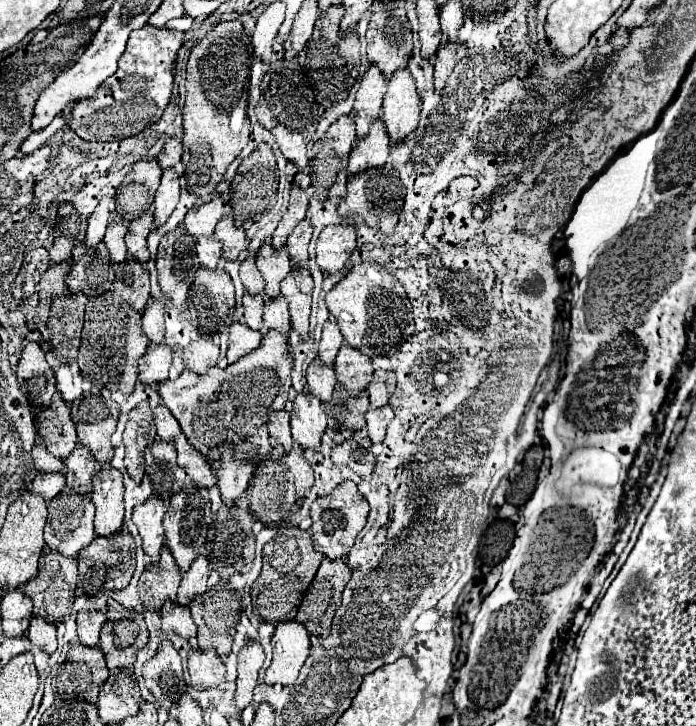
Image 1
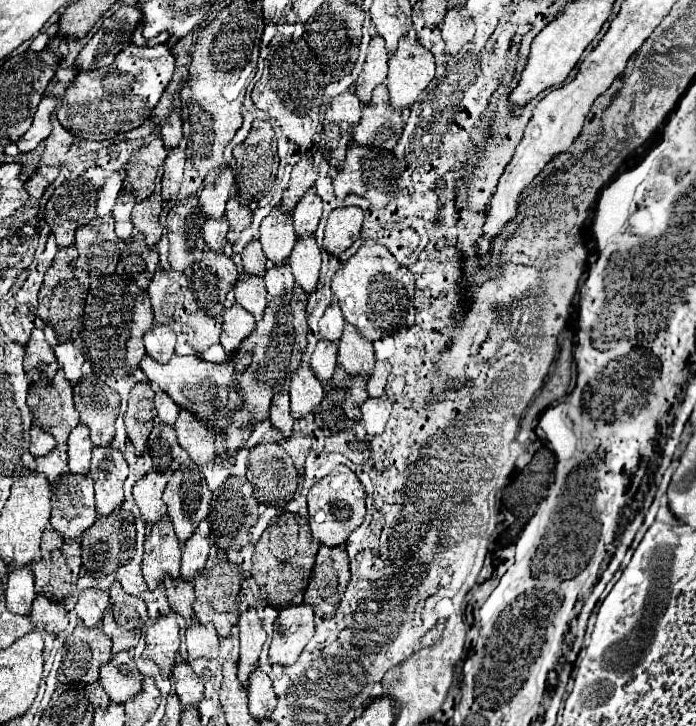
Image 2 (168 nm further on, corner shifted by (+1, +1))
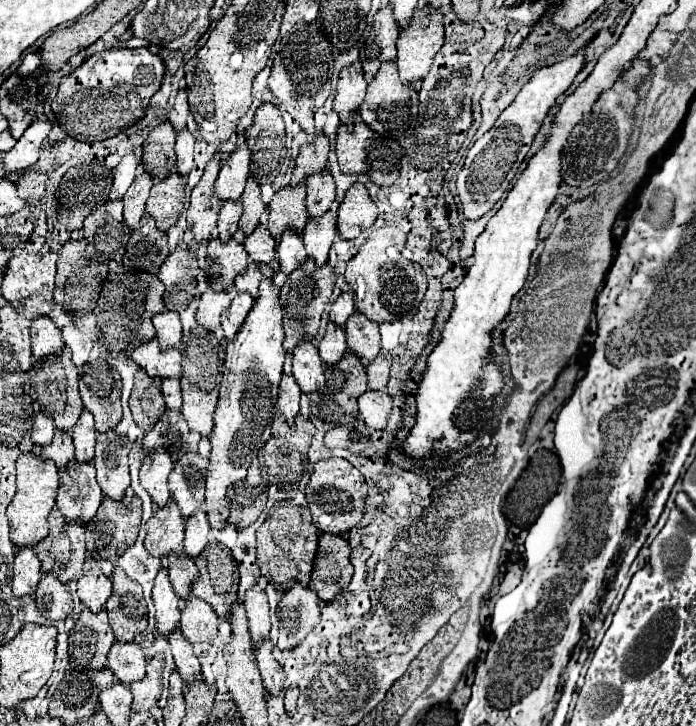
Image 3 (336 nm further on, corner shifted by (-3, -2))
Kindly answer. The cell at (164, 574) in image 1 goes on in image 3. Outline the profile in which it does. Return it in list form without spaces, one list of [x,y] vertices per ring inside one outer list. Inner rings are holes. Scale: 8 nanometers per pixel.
[[[171,500],[163,510],[157,510],[147,520],[147,536],[145,536],[145,550],[151,556],[169,556],[169,554],[183,554],[183,532],[185,522],[177,504]]]

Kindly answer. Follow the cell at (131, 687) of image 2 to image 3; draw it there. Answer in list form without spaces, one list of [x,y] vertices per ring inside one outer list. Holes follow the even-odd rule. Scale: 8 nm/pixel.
[[[115,642],[109,658],[107,658],[107,668],[115,674],[117,682],[133,684],[137,680],[145,678],[145,656],[141,652],[141,646],[131,642]]]

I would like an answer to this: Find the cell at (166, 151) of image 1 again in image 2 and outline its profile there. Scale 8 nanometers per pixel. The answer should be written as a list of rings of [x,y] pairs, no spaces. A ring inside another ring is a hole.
[[[177,109],[169,113],[165,125],[161,127],[161,137],[163,137],[167,149],[173,149],[179,145],[179,141],[183,137],[183,129],[181,129],[181,117],[179,117]]]

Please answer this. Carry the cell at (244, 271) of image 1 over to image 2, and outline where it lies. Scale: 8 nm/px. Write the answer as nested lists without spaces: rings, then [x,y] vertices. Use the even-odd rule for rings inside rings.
[[[257,239],[247,243],[247,247],[241,253],[241,259],[243,259],[243,267],[245,267],[247,275],[265,275],[267,257],[263,255],[261,243]]]

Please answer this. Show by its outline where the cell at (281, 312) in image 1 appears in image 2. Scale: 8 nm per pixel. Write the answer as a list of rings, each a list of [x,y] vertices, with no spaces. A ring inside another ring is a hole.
[[[269,263],[265,273],[265,285],[271,297],[281,295],[281,291],[287,291],[295,283],[289,263]]]

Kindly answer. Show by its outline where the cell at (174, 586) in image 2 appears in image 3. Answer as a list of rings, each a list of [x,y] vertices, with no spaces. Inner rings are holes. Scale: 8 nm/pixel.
[[[169,556],[169,570],[171,570],[171,584],[175,594],[185,600],[191,594],[191,584],[197,578],[197,566],[193,562],[193,558],[189,556]]]

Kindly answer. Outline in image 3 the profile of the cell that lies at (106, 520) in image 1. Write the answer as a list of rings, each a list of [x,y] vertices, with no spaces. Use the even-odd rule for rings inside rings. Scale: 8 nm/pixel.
[[[113,430],[97,436],[93,466],[97,470],[97,482],[103,496],[111,500],[121,500],[129,488],[129,450],[131,442]]]

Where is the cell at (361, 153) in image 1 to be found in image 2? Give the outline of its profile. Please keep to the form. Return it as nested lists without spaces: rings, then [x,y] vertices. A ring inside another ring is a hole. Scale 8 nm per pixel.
[[[387,91],[387,99],[373,99],[371,97],[371,101],[363,107],[363,115],[361,115],[359,125],[353,131],[353,139],[357,143],[365,143],[365,145],[371,145],[371,147],[393,149],[395,143],[399,141],[401,133],[403,133],[403,119],[401,119],[401,115],[403,115],[403,111],[393,109],[389,105],[389,91]]]

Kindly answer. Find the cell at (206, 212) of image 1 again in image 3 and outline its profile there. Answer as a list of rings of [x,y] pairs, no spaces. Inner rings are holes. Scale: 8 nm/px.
[[[239,140],[237,150],[221,166],[219,178],[215,182],[215,194],[221,200],[231,200],[231,202],[239,200],[245,188],[247,174],[249,174],[249,148],[245,140]]]

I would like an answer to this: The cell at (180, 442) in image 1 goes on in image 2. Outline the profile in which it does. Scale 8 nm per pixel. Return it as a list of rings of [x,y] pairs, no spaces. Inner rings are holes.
[[[181,407],[181,413],[175,421],[175,431],[181,441],[181,447],[189,453],[189,457],[199,465],[213,465],[215,459],[215,431],[209,423],[195,417],[191,411]]]

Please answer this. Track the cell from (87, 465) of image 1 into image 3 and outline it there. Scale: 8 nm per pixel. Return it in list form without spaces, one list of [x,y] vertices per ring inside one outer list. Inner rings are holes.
[[[83,410],[77,426],[73,428],[73,444],[75,444],[75,458],[77,462],[91,462],[95,450],[95,432],[94,418]]]

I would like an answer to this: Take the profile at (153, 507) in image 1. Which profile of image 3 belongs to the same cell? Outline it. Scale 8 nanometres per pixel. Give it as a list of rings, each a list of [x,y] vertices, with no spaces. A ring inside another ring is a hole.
[[[159,448],[157,452],[151,452],[139,470],[141,486],[149,492],[157,508],[163,508],[171,498],[167,490],[167,476],[171,470],[173,470],[173,462],[167,450],[163,448]]]

